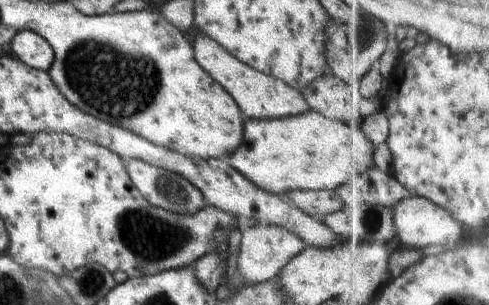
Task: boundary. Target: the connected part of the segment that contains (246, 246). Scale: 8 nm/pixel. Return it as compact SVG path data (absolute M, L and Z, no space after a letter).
M258 224L242 228L240 252L237 258L239 278L245 285L257 285L280 274L282 269L294 256L306 248L306 244L294 236L290 230L276 224Z

